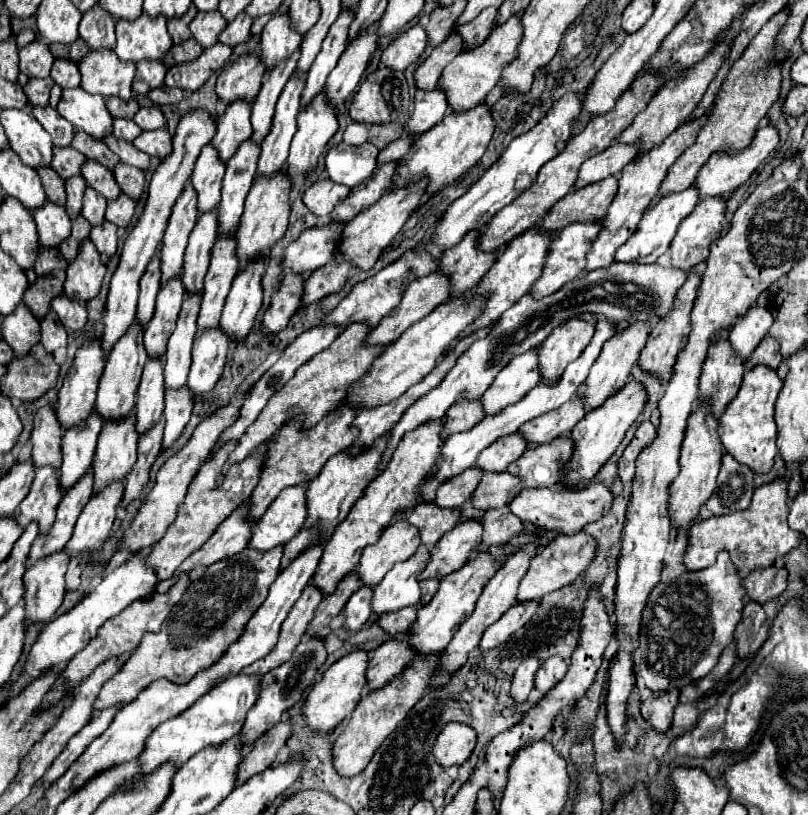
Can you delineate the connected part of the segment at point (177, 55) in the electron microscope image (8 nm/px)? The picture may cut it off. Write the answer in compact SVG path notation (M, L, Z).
M192 38L192 40L186 40L184 44L174 44L172 52L168 52L168 56L164 56L162 62L166 64L166 68L170 68L170 66L174 66L174 64L190 62L190 60L198 58L200 52L202 52L200 44L196 44L196 40Z

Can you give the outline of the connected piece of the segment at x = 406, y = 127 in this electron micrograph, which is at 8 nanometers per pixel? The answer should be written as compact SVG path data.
M416 90L414 112L402 124L402 130L408 136L420 136L426 130L430 130L432 126L436 126L438 122L442 122L446 112L448 112L448 102L446 102L444 92L440 92L440 90L432 90L432 92Z

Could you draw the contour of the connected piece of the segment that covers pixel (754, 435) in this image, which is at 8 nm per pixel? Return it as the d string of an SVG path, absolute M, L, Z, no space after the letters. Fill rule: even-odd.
M758 364L756 368L748 370L744 374L742 386L738 394L732 398L732 402L726 406L724 414L720 416L720 438L728 454L734 456L736 462L752 468L752 472L770 472L774 464L774 456L778 454L776 448L776 422L774 422L774 404L778 398L778 392L782 390L782 380L778 378L776 370L764 368L764 364Z

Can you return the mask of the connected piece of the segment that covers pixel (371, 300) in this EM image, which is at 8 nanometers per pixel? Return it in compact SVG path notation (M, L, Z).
M420 244L420 250L418 254L416 252L406 252L404 256L400 256L396 262L388 264L386 268L382 268L376 276L356 284L352 288L352 292L348 296L344 296L340 300L340 304L326 316L324 324L334 324L334 326L350 326L352 322L366 322L370 328L376 326L388 312L392 312L400 300L402 300L402 294L400 294L400 282L404 280L416 280L416 278L422 278L422 276L428 276L432 272L436 272L436 266L438 262L432 260L432 256L424 250L424 244Z

